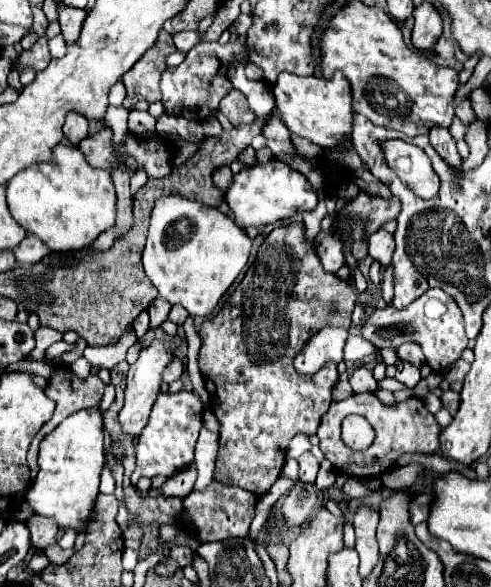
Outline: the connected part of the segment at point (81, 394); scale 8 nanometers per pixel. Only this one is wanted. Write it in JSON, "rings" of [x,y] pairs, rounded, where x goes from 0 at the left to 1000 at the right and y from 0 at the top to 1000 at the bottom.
{"rings":[[[114,625],[110,639],[98,646],[98,659],[90,663],[98,670],[98,676],[114,683],[110,707],[77,734],[77,741],[65,748],[65,758],[57,765],[57,792],[61,792],[65,819],[77,809],[77,765],[81,765],[81,751],[98,738],[106,738],[106,731],[114,731],[114,724],[126,721],[138,707],[155,704],[159,697],[183,697],[187,690],[204,690],[212,659],[216,656],[196,639],[183,639],[179,646],[159,646],[134,625]]]}

